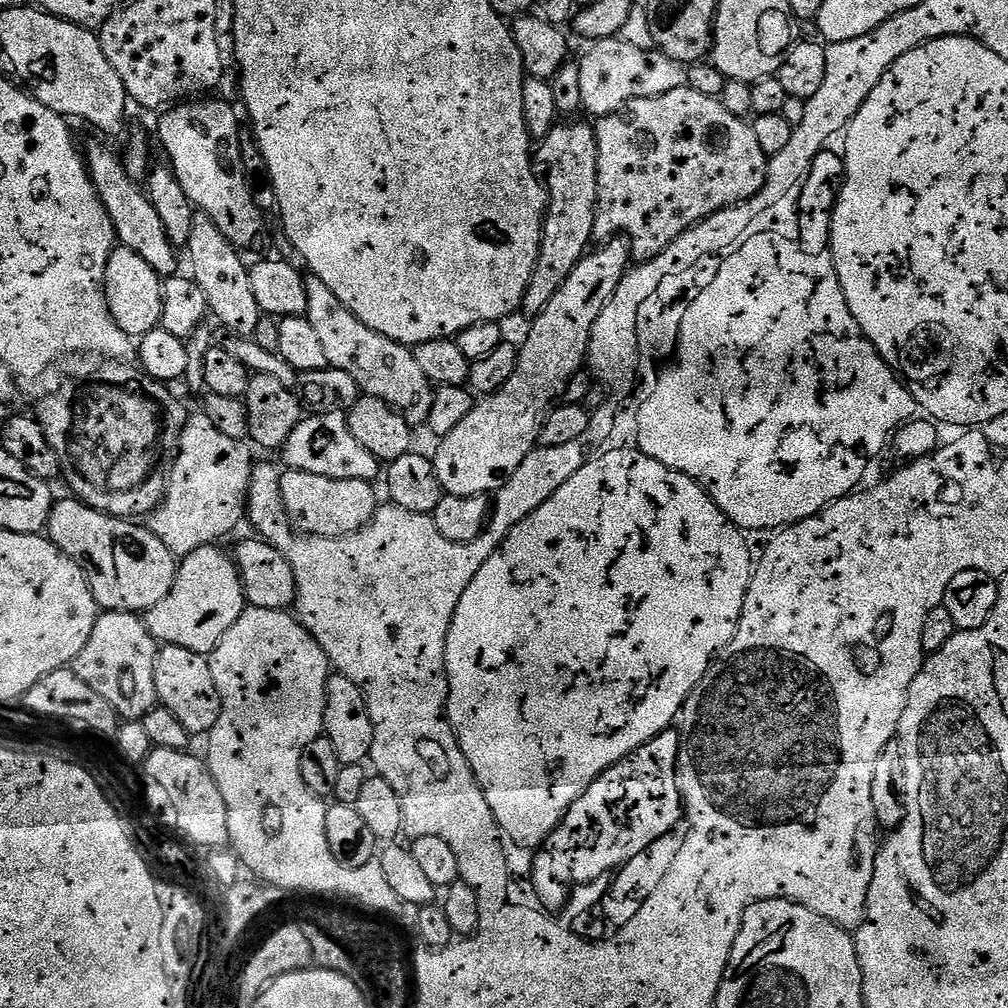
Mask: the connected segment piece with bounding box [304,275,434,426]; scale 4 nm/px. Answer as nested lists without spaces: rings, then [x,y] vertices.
[[[309,275],[304,281],[306,292],[306,319],[314,326],[318,338],[322,342],[322,350],[326,354],[329,365],[338,370],[346,370],[350,378],[365,396],[373,396],[386,402],[397,412],[401,412],[406,422],[413,426],[427,425],[428,415],[432,409],[434,385],[422,374],[422,366],[414,358],[412,348],[399,344],[366,326],[334,294],[330,286],[317,276]]]

